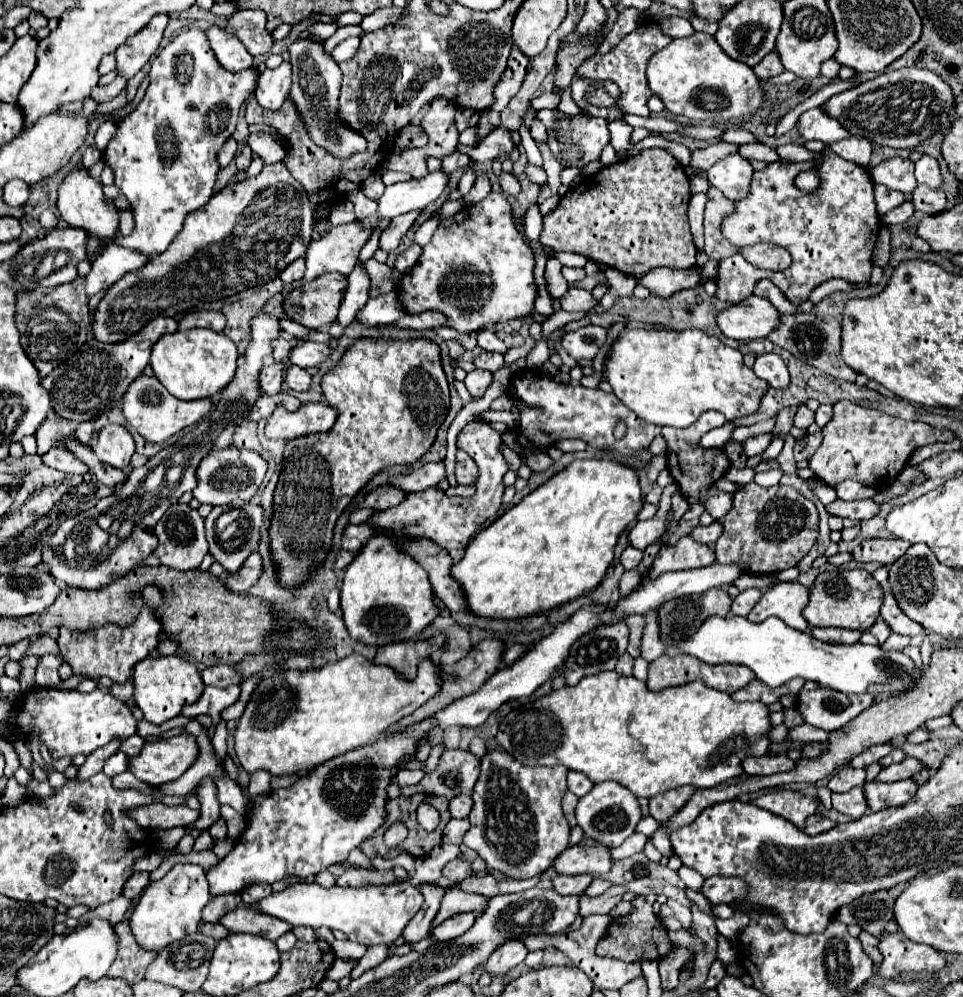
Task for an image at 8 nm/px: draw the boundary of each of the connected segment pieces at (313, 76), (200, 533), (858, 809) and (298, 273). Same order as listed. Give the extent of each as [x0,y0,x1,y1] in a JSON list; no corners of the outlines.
[[289,38,367,156],[155,504,207,570],[833,786,871,820],[281,258,305,284]]

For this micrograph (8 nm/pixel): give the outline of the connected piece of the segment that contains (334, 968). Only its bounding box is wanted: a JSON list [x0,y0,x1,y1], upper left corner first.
[326,959,357,981]

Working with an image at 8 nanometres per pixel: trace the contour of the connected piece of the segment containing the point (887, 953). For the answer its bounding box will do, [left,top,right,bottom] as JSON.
[879,932,945,978]

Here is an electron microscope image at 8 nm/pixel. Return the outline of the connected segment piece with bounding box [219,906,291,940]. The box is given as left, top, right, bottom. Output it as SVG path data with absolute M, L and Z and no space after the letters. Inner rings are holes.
M241 906L237 910L231 910L225 914L225 918L219 920L229 932L247 932L247 934L261 934L267 936L269 940L279 938L281 934L291 930L291 924L277 920L269 914L261 914L249 906Z

